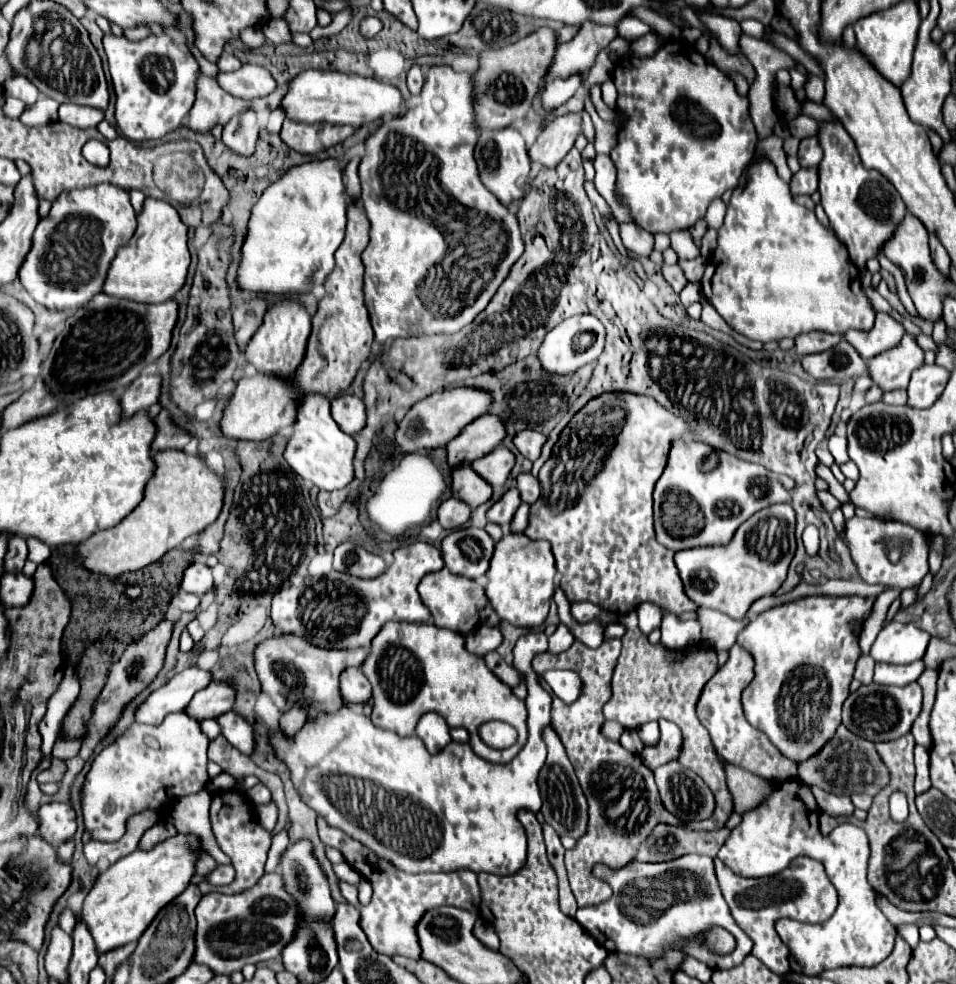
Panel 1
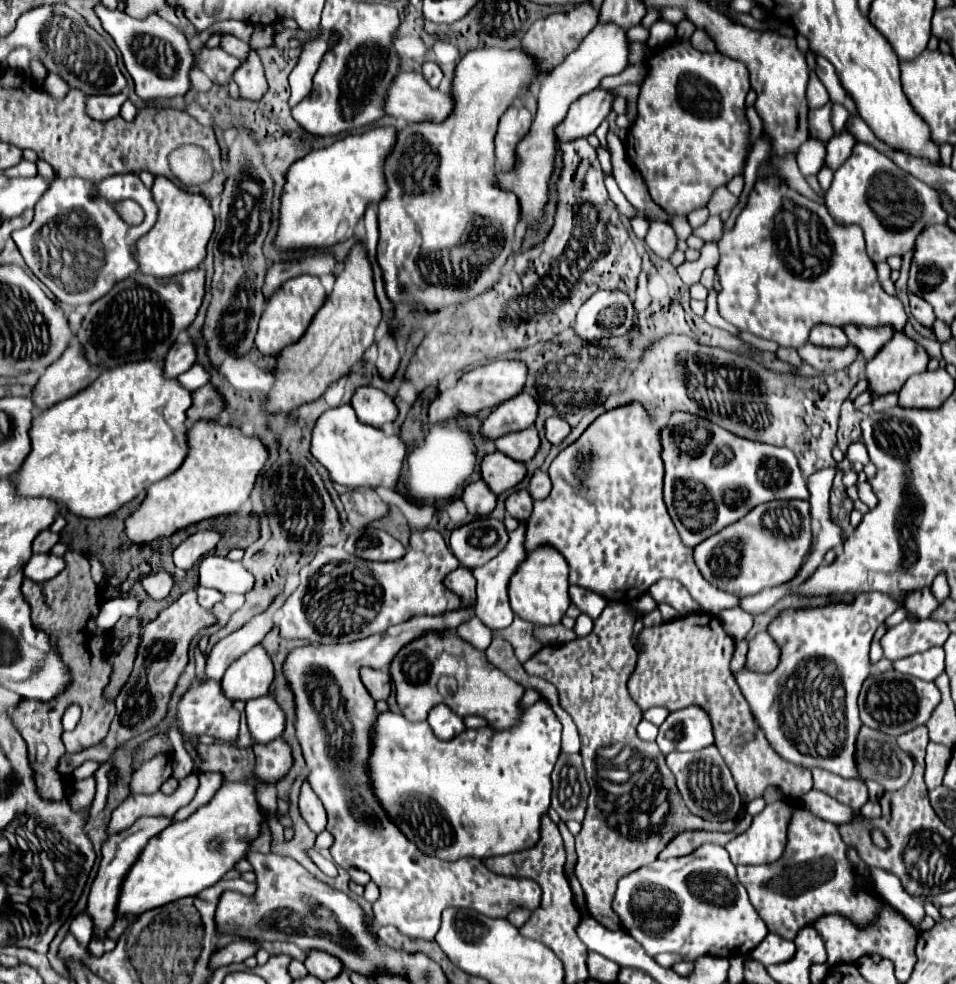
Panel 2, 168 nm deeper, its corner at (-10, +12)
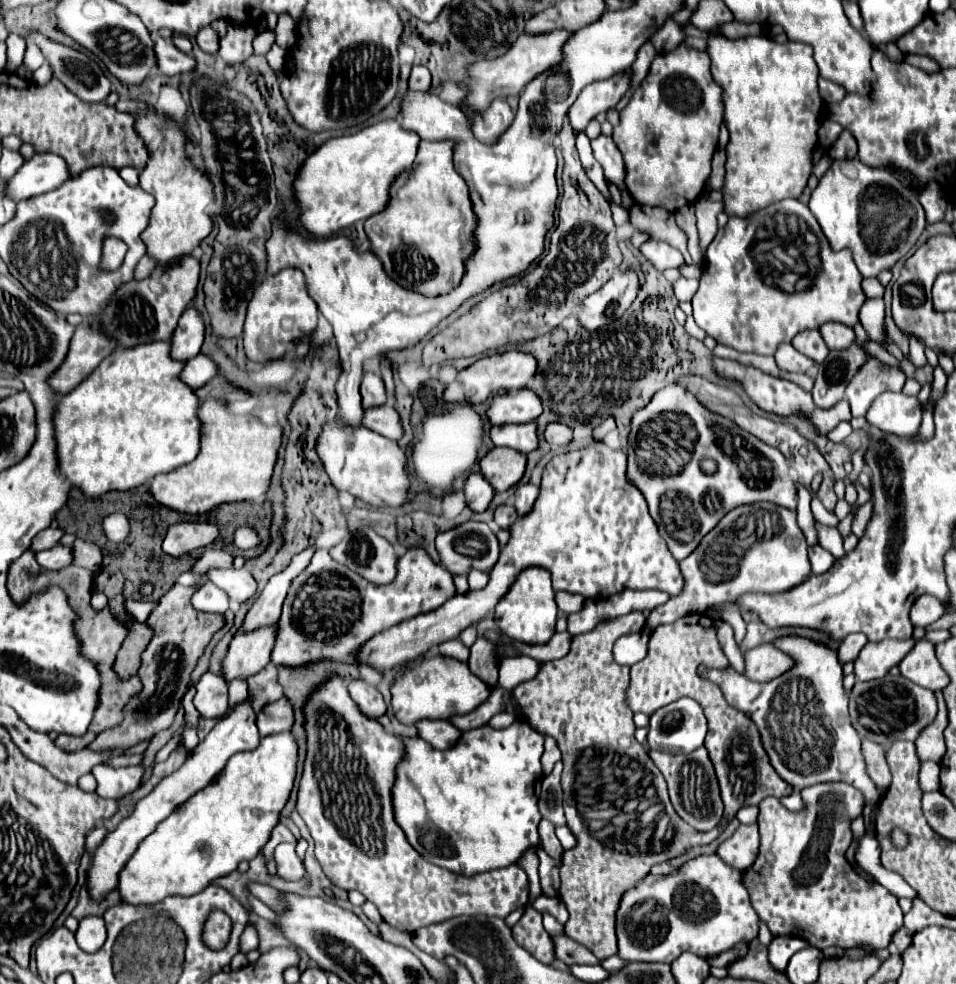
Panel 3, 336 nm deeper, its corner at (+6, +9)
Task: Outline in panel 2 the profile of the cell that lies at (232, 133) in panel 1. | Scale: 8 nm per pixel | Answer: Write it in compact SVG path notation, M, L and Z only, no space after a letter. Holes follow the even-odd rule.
M250 48L248 58L242 60L240 70L236 70L236 74L234 74L234 80L240 86L240 96L248 98L248 100L260 100L264 96L264 92L268 90L268 84L264 78L264 68L262 68L262 62L254 48Z

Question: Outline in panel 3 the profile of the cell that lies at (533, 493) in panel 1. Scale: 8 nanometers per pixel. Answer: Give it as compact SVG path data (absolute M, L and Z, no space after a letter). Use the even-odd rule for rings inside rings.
M524 483L524 485L518 485L516 487L516 509L518 509L518 515L522 513L528 513L534 505L538 497L538 487L532 485L532 483Z

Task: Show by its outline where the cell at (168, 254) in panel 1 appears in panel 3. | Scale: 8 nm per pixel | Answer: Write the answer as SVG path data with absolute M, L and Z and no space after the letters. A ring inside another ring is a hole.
M120 97L116 109L136 115L136 131L144 137L144 143L150 149L148 165L140 171L140 187L156 199L156 205L152 209L150 223L140 239L146 245L146 255L156 265L170 265L176 259L190 255L190 251L198 247L200 241L212 231L212 219L206 213L208 205L212 203L212 183L188 161L184 135L176 127L176 123L156 115L142 101Z

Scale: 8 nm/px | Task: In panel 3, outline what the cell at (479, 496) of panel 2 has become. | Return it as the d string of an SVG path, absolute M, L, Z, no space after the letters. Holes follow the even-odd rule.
M472 473L464 481L464 495L466 495L468 507L474 513L482 513L488 509L492 497L494 497L494 489L488 485L488 481L484 481L484 477L480 473Z

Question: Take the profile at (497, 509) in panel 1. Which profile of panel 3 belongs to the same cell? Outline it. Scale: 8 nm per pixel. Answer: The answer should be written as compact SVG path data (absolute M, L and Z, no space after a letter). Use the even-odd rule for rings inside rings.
M500 505L494 513L494 521L500 529L508 529L516 519L518 519L518 513L512 505Z

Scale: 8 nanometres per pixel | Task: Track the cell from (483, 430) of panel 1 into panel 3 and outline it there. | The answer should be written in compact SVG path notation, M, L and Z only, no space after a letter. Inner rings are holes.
M518 389L514 393L500 395L492 401L486 417L492 427L508 423L528 423L542 413L540 399L530 389Z

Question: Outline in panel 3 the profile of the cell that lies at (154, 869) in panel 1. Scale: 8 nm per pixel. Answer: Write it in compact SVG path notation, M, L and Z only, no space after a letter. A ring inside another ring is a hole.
M280 733L260 739L254 751L232 755L210 785L192 795L140 843L120 871L122 901L154 905L172 895L192 897L214 879L232 873L240 861L254 859L270 839L270 831L292 791L296 751L292 733Z

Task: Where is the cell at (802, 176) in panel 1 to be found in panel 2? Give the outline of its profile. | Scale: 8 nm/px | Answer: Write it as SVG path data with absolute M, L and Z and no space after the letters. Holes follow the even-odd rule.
M840 132L834 138L830 138L826 166L830 170L838 170L844 164L844 160L848 160L848 156L852 154L852 148L854 148L856 142L858 140L852 134L848 134L848 132Z

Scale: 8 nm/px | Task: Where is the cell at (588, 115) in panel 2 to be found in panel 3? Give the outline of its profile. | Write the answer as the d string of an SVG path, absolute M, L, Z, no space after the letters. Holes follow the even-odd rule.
M622 71L610 79L594 81L592 85L586 85L578 95L578 99L572 103L572 107L568 109L568 121L574 133L584 131L586 125L598 113L614 107L626 93L628 81L630 81L630 71Z

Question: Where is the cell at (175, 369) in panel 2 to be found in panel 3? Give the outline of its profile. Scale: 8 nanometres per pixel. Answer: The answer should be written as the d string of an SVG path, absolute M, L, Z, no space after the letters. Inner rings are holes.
M188 307L180 317L178 327L172 335L170 357L174 361L188 361L198 355L200 345L204 341L204 321L194 307Z

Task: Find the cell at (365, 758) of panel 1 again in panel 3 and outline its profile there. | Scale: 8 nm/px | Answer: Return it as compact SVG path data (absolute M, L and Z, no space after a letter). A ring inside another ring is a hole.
M516 721L506 729L492 729L490 725L472 729L462 733L462 737L456 741L454 747L446 749L446 751L436 751L432 749L426 741L422 741L420 737L404 737L398 735L398 739L404 745L404 755L400 759L400 763L396 765L396 777L394 777L394 785L392 785L392 807L394 807L394 819L400 825L400 829L404 831L408 843L432 865L450 869L454 873L464 873L464 875L474 875L474 873L482 873L482 871L492 871L498 867L506 867L510 863L516 863L516 859L532 845L538 845L538 823L542 818L538 813L538 795L540 795L540 781L544 778L542 769L540 769L540 755L544 751L544 739L540 733L536 733L528 723L524 721Z

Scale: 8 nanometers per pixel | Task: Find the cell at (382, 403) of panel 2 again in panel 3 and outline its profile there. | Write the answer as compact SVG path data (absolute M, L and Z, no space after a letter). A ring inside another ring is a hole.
M380 405L380 407L368 407L364 409L362 415L362 425L370 431L376 431L388 439L400 439L402 437L402 425L400 417L390 405Z

